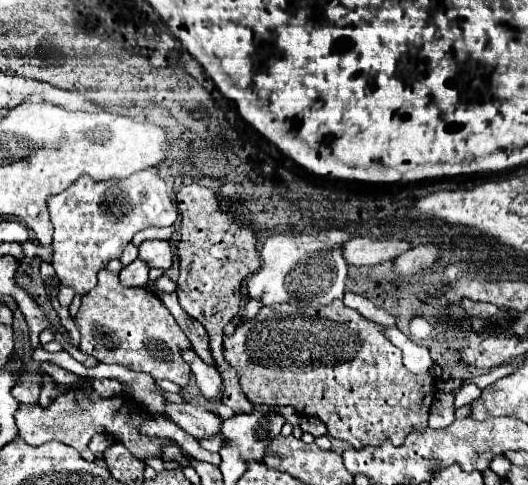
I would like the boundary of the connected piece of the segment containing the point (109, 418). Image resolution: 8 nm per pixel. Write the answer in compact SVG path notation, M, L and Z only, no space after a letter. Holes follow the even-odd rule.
M68 390L60 394L50 408L42 406L28 406L22 404L16 412L16 424L20 430L20 438L26 440L30 446L40 446L48 440L60 440L68 446L76 448L78 452L88 448L88 442L94 434L112 434L116 440L126 444L126 448L136 454L140 460L144 460L144 452L160 454L162 446L174 444L164 438L144 438L138 432L138 426L142 424L142 414L138 412L138 404L128 396L114 396L114 398L100 398L94 394L94 390ZM88 392L92 394L92 400L88 400Z

